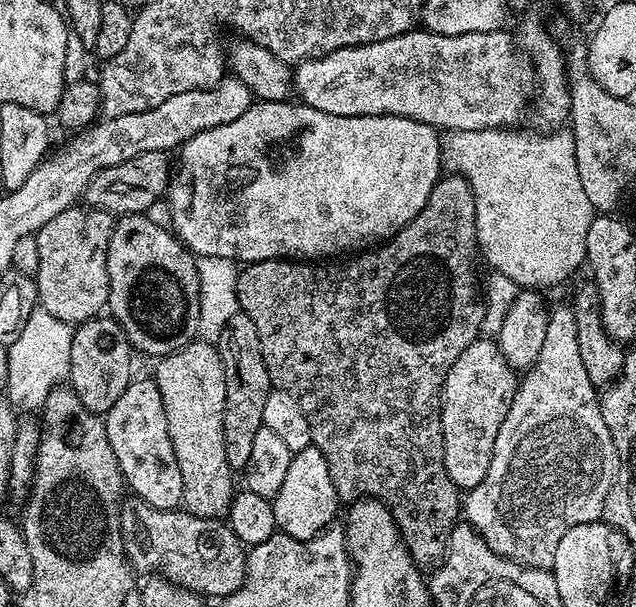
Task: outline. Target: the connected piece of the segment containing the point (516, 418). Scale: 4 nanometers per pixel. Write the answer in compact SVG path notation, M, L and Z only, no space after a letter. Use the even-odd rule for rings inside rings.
M552 309L547 316L540 355L522 375L509 416L505 416L505 424L501 424L501 432L497 432L489 472L485 472L485 480L481 480L477 488L466 491L461 506L466 525L476 530L493 552L522 566L551 570L561 536L578 525L602 519L605 496L609 496L609 488L615 482L620 459L611 429L601 416L599 400L597 388L581 364L573 310Z

